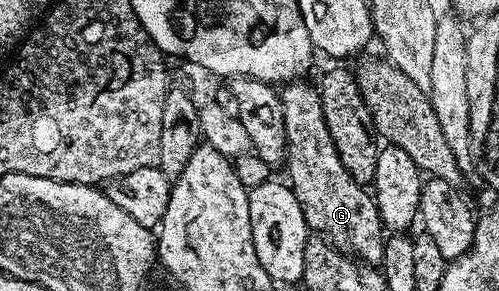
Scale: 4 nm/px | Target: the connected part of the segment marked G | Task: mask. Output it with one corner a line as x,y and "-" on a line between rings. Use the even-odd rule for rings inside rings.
306,80
283,85
280,106
282,131
286,133
285,177
304,212
307,227
344,254
366,264
381,263
384,227
373,193
363,183
352,180
348,168
340,164
336,144
332,144
328,124
324,124
324,108
317,89
310,87

